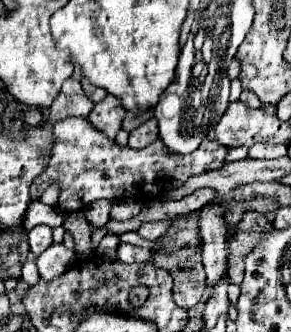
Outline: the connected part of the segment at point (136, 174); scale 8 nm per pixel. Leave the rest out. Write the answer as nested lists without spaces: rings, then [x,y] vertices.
[[[66,118],[54,126],[54,148],[50,154],[50,168],[40,174],[30,186],[32,200],[38,200],[50,182],[60,182],[60,198],[58,208],[62,212],[80,210],[86,204],[108,198],[108,200],[154,200],[162,196],[166,186],[174,186],[174,182],[186,182],[206,170],[216,170],[224,166],[228,150],[216,140],[202,140],[202,146],[190,154],[166,154],[162,140],[154,140],[142,150],[134,150],[130,146],[120,146],[114,140],[106,138],[102,130],[94,128],[84,118]]]

